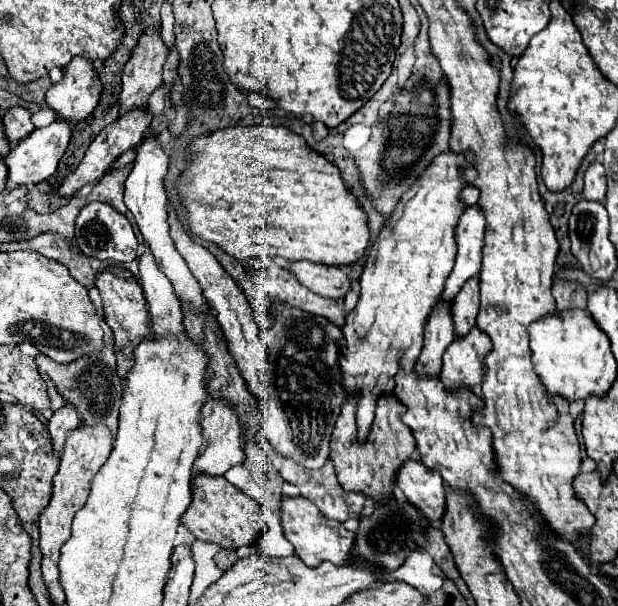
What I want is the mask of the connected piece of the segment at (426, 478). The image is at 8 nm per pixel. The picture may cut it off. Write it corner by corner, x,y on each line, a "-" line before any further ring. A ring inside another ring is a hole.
410,459
402,465
396,485
428,521
442,519
446,507
446,487
440,473

